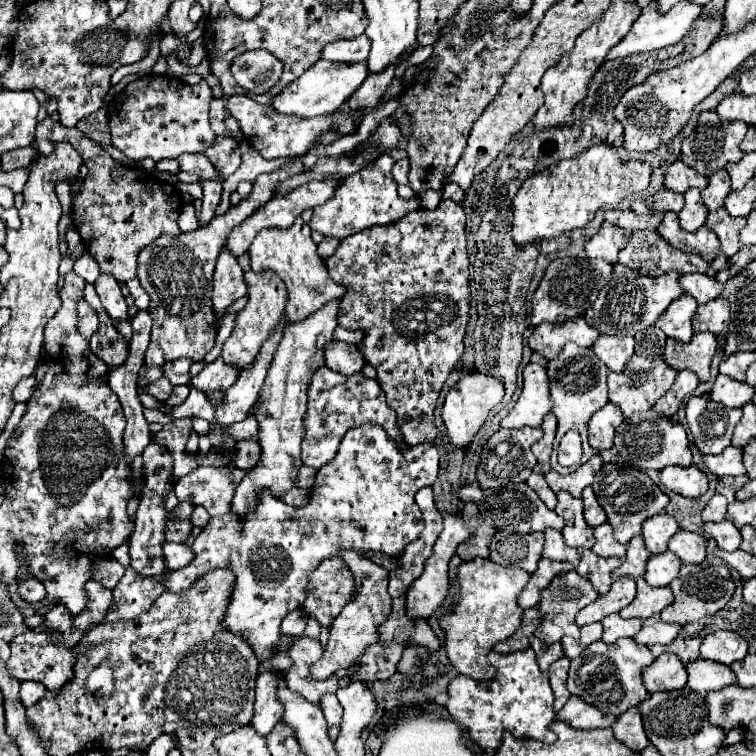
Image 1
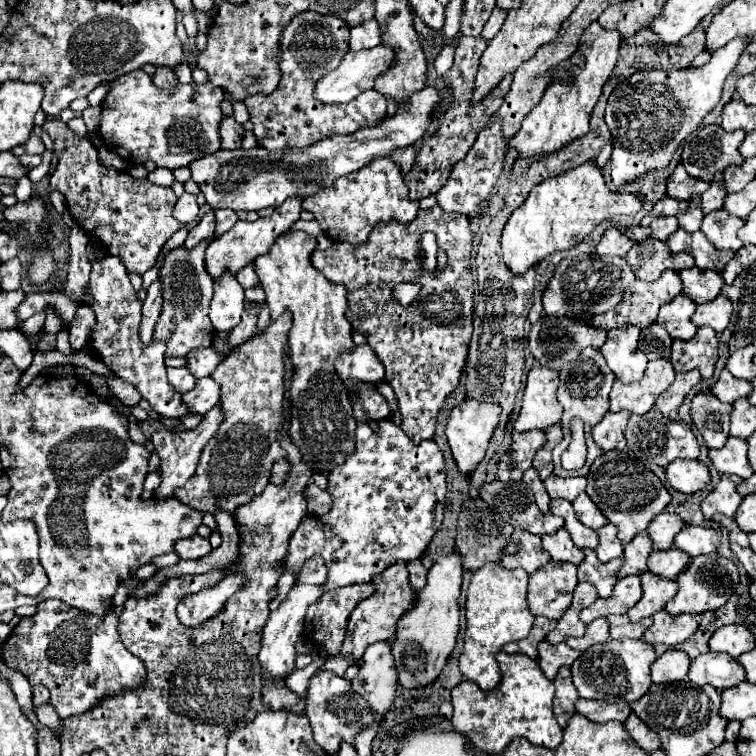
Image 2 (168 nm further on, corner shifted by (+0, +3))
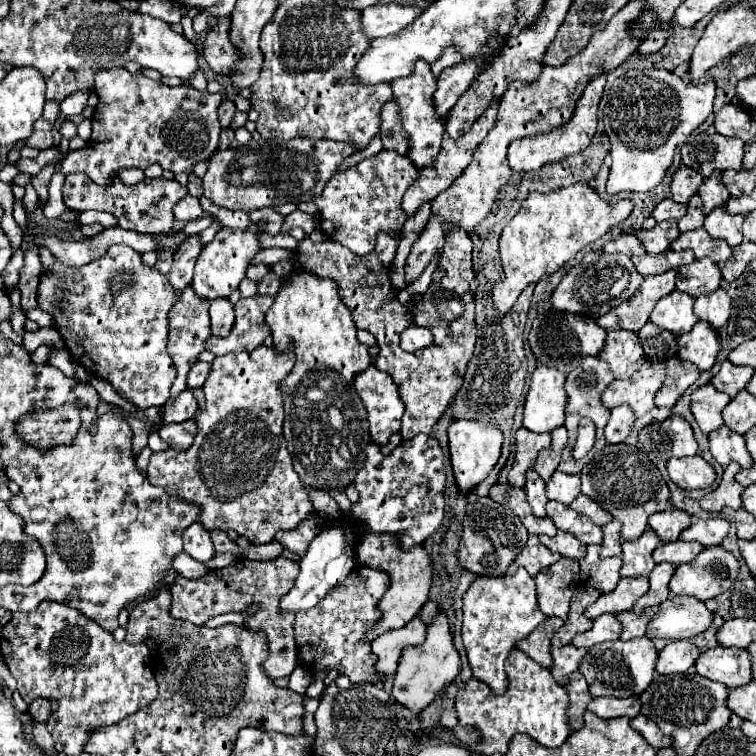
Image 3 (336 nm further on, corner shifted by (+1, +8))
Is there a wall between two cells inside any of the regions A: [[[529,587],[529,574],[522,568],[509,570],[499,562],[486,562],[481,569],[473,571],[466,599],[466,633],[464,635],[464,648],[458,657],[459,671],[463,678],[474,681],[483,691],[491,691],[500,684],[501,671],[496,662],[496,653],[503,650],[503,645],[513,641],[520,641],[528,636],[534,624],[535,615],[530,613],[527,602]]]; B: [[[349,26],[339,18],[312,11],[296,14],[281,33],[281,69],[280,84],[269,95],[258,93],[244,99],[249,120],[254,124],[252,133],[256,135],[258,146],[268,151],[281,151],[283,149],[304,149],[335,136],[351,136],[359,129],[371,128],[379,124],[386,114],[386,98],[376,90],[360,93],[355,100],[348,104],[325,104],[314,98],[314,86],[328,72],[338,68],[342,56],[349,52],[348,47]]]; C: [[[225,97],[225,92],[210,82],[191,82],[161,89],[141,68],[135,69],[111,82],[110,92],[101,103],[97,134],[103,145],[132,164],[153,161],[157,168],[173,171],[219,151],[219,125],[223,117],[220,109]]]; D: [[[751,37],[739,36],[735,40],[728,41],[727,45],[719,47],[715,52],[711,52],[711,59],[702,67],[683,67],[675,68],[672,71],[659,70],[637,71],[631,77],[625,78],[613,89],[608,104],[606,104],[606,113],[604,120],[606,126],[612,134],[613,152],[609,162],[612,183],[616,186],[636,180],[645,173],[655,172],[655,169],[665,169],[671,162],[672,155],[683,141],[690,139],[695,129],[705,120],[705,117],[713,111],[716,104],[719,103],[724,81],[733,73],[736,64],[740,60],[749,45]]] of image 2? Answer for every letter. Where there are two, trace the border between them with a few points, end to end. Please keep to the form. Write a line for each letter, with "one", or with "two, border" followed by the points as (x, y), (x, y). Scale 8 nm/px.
A: one
B: one
C: one
D: one

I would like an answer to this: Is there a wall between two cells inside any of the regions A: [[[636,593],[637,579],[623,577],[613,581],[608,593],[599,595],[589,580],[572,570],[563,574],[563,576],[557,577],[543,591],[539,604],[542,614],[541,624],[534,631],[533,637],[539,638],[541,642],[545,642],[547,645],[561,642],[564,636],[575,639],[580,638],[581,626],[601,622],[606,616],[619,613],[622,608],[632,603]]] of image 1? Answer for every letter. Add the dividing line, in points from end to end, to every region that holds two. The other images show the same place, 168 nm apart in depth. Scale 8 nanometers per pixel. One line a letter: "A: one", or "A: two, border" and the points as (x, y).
A: two, border (598, 594), (593, 601), (582, 607), (575, 615), (574, 620), (579, 627)

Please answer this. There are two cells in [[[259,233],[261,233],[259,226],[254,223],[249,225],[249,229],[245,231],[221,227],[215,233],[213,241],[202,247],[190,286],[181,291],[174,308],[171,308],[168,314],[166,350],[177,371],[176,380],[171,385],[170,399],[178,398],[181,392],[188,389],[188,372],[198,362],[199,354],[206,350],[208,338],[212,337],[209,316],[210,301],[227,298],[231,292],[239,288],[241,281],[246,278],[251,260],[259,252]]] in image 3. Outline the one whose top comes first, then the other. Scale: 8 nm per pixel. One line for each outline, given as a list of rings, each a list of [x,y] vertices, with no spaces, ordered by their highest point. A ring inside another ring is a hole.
[[[254,223],[249,225],[249,229],[245,231],[221,227],[215,233],[213,241],[202,247],[190,284],[200,300],[213,301],[218,300],[218,298],[227,298],[231,292],[239,288],[241,281],[246,278],[247,268],[251,260],[259,252],[259,233],[261,233],[259,226]]]
[[[193,288],[181,291],[181,295],[175,302],[174,308],[171,308],[168,314],[168,343],[166,350],[173,360],[177,371],[175,382],[171,385],[170,399],[178,398],[181,392],[187,390],[188,372],[195,363],[198,362],[199,354],[206,350],[206,341],[212,337],[210,330],[209,316],[210,300],[200,300],[196,296]]]

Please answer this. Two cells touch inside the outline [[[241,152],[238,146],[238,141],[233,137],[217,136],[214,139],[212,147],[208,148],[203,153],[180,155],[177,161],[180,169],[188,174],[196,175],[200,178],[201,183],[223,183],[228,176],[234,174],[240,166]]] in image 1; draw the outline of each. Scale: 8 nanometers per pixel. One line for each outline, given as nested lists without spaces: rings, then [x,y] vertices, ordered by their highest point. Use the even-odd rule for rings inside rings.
[[[217,136],[212,147],[203,152],[210,161],[219,169],[223,177],[228,177],[236,172],[240,166],[240,148],[238,141],[233,137]]]
[[[203,153],[180,155],[177,161],[182,171],[196,175],[201,183],[223,183],[227,179]]]

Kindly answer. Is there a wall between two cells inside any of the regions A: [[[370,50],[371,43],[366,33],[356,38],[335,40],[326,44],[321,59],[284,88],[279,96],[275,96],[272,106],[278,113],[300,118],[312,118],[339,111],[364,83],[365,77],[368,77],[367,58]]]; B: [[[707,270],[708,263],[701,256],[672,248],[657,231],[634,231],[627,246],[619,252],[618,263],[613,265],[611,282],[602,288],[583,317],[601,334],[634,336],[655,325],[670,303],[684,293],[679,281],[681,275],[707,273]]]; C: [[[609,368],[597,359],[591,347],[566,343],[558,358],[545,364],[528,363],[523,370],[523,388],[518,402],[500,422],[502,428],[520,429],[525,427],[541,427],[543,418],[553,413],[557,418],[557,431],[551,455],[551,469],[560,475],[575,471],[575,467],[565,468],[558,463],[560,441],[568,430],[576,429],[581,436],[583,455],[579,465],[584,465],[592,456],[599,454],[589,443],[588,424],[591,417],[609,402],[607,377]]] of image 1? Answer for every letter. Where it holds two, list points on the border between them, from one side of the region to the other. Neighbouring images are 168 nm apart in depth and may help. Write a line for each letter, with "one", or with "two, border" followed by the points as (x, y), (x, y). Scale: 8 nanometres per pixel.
A: two, border (321, 59), (348, 62), (355, 60), (366, 61)
B: two, border (618, 263), (652, 277), (668, 270), (675, 270), (680, 275)
C: two, border (547, 365), (546, 372), (549, 378), (552, 403), (551, 412)

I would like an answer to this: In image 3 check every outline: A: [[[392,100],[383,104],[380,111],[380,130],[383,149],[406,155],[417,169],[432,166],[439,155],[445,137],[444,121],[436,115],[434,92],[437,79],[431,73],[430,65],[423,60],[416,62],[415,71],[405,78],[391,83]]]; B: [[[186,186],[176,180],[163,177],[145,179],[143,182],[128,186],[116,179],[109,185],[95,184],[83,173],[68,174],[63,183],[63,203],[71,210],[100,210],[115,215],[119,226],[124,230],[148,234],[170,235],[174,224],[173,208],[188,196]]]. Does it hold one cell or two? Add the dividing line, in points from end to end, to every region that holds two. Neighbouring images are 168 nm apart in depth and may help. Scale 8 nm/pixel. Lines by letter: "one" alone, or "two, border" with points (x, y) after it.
A: two, border (393, 97), (398, 105), (402, 129), (407, 136), (406, 154)
B: one

